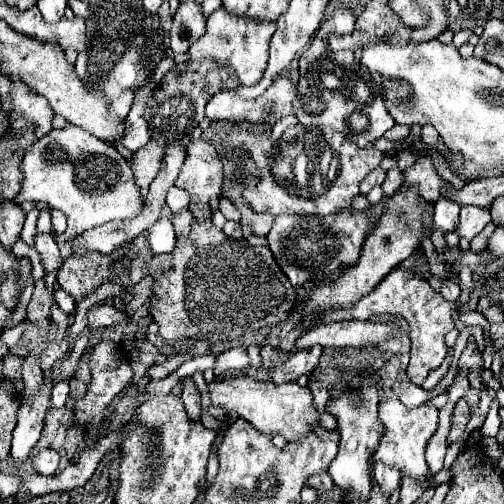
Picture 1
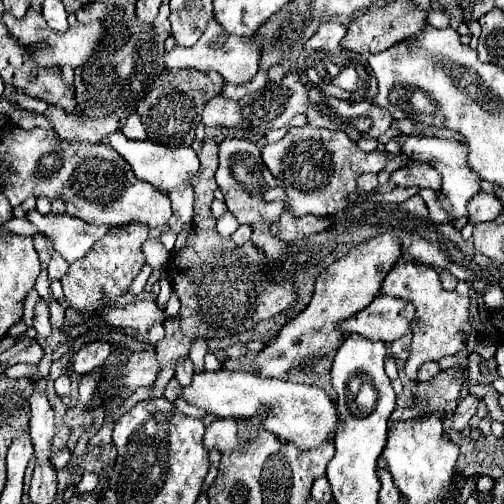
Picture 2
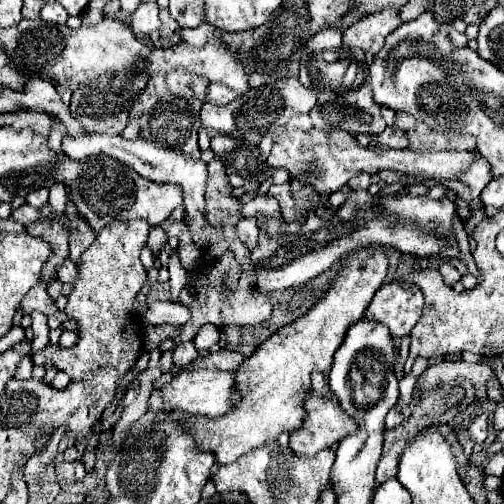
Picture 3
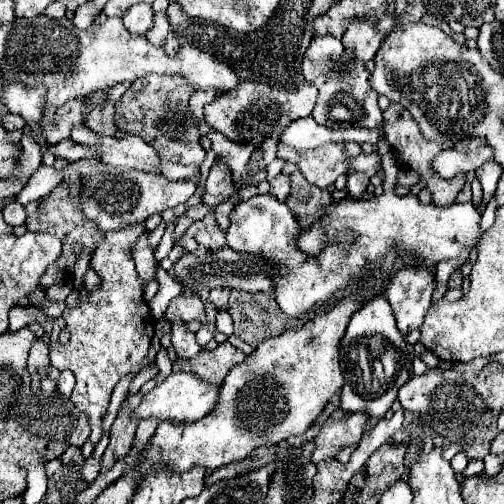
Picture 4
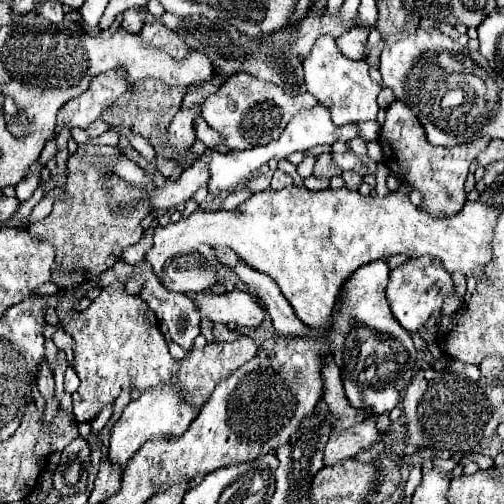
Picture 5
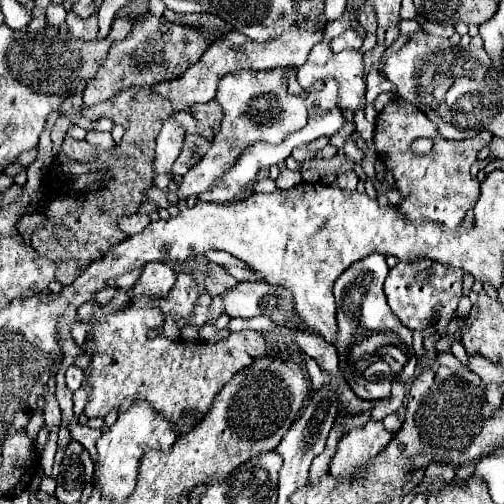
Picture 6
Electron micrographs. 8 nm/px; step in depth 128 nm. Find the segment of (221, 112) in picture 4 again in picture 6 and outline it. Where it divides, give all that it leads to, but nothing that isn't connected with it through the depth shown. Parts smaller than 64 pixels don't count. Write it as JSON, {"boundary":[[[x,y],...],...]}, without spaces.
{"boundary":[[[275,68],[270,72],[238,70],[220,80],[220,88],[216,92],[216,102],[222,108],[220,132],[214,136],[206,156],[196,166],[192,166],[188,174],[182,178],[178,186],[178,196],[182,200],[206,192],[222,176],[222,172],[236,162],[240,152],[248,148],[252,142],[262,140],[278,144],[284,140],[284,136],[300,130],[306,124],[306,98],[292,96],[286,92],[286,72],[286,68]]]}

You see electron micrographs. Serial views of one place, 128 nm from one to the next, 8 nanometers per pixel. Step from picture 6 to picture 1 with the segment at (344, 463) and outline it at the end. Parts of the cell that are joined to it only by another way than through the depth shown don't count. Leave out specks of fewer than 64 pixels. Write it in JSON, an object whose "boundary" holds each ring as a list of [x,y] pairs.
{"boundary":[[[242,376],[230,380],[214,380],[208,384],[208,390],[214,406],[224,408],[224,412],[234,412],[236,416],[248,420],[252,426],[256,426],[260,432],[268,436],[280,434],[288,442],[300,440],[304,434],[310,432],[310,426],[318,422],[318,412],[312,404],[310,390],[298,386],[296,382],[272,384]]]}

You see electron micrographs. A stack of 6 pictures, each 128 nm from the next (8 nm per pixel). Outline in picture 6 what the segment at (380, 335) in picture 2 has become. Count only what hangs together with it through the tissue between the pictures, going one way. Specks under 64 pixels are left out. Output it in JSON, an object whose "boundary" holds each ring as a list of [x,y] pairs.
{"boundary":[[[416,258],[410,262],[398,262],[384,284],[384,292],[392,312],[400,318],[400,322],[410,330],[424,330],[434,324],[440,314],[456,312],[458,300],[462,298],[462,270],[454,270],[452,266],[444,266],[442,262],[434,262],[428,258]]]}

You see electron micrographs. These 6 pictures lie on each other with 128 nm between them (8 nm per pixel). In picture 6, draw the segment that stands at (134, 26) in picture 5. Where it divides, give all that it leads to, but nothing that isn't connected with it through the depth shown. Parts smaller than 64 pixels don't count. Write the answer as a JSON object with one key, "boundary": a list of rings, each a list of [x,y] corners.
{"boundary":[[[120,18],[112,24],[112,30],[110,30],[108,38],[110,40],[124,40],[132,32],[132,26],[134,26],[134,22],[130,18]]]}

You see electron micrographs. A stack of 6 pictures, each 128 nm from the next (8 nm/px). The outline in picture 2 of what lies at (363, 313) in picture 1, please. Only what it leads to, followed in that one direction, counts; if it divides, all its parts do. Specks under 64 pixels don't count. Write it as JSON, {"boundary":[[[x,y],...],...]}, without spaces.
{"boundary":[[[406,262],[406,264],[396,264],[386,280],[382,282],[382,288],[378,296],[396,296],[412,302],[416,308],[414,320],[412,320],[412,348],[410,356],[404,364],[404,372],[410,380],[418,380],[418,370],[424,362],[428,360],[442,360],[444,356],[452,356],[460,352],[466,346],[468,340],[468,330],[474,328],[468,320],[468,308],[470,308],[470,298],[460,296],[456,292],[448,292],[442,288],[438,280],[438,272],[432,270],[430,266],[418,264],[418,262]]]}

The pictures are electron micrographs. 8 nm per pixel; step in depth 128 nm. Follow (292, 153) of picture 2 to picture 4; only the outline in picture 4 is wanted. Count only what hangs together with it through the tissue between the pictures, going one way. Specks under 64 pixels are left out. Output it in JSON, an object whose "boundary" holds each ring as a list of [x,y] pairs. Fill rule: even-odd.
{"boundary":[[[330,142],[314,150],[302,150],[296,164],[304,178],[318,188],[328,188],[336,182],[338,176],[352,174],[350,156],[340,142]],[[480,146],[468,154],[462,154],[458,150],[444,150],[432,162],[432,170],[444,180],[452,180],[458,174],[468,174],[490,160],[492,160],[492,150],[488,146]]]}

